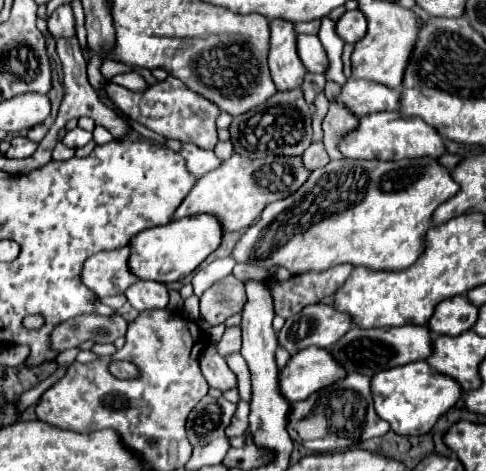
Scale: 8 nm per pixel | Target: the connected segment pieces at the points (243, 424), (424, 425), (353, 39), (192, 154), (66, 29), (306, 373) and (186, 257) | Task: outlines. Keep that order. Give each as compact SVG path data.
M238 402L238 410L234 414L234 420L230 422L230 426L226 428L226 436L244 436L248 432L248 404L246 402Z
M422 360L406 364L402 368L382 370L378 372L378 376L372 376L372 398L378 416L386 420L396 434L418 436L426 434L436 424L436 420L458 402L460 388L456 380L450 380L450 376L434 372Z
M360 10L346 12L336 22L336 34L348 44L356 44L358 40L362 40L362 36L366 36L366 18L362 16L362 12Z
M168 138L166 148L182 154L182 158L186 160L188 170L198 178L204 176L210 170L216 170L218 164L222 164L222 160L212 150L204 150L204 148L198 148L194 144L188 144L188 142L178 142L178 140Z
M70 4L60 6L52 12L48 18L48 32L58 40L58 38L72 38L76 36L76 20L72 14Z
M310 346L290 356L288 364L280 368L278 386L280 394L292 404L298 400L306 400L310 394L326 388L342 376L346 376L346 372L342 372L338 364L334 364L330 352Z
M198 214L198 216L174 220L158 228L142 230L128 244L130 246L128 268L140 280L170 284L170 282L186 278L192 270L196 270L198 264L204 262L208 254L212 254L218 248L220 238L222 238L222 230L218 228L218 220L206 214Z

